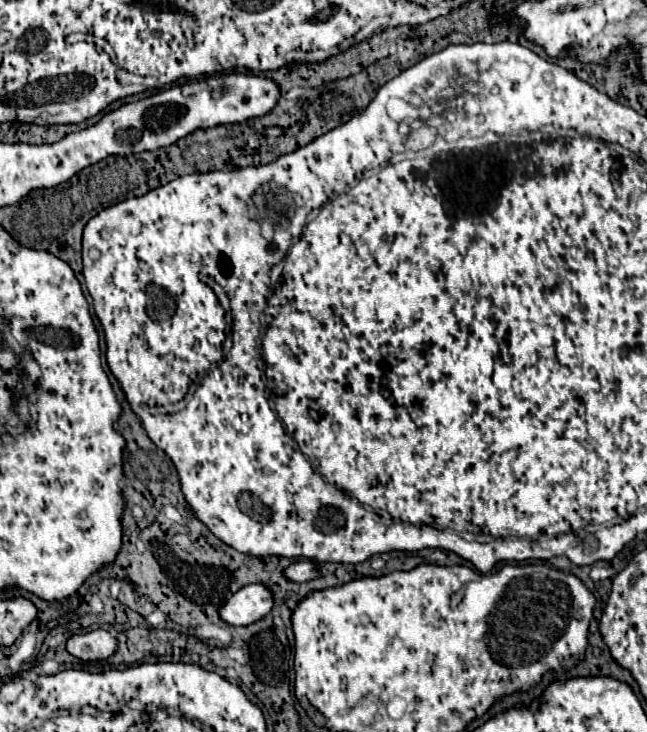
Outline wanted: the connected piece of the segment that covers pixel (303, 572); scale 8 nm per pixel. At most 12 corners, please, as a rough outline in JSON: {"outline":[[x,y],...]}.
{"outline":[[296,561],[284,569],[290,581],[318,577],[314,563]]}

